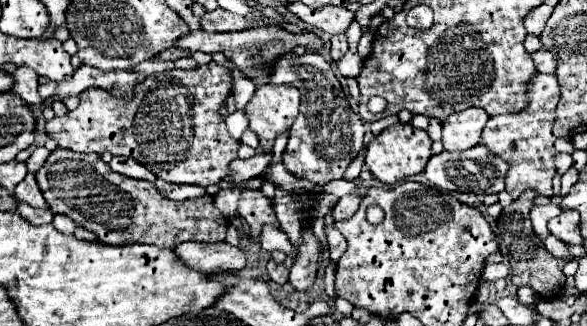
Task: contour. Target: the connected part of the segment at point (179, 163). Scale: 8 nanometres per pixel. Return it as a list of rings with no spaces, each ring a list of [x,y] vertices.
[[[215,61],[195,69],[171,69],[145,77],[145,81],[135,87],[135,95],[131,99],[115,99],[115,95],[107,95],[101,87],[89,87],[79,95],[79,107],[63,117],[47,121],[45,131],[59,143],[59,147],[99,155],[109,151],[111,155],[137,159],[163,181],[207,187],[211,183],[219,183],[229,173],[229,163],[237,157],[239,149],[239,141],[227,135],[225,121],[219,113],[229,93],[231,73]]]

